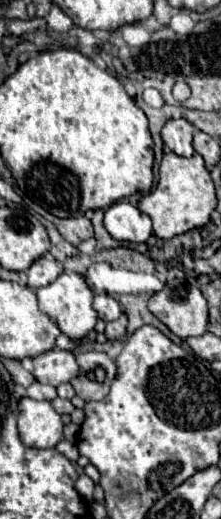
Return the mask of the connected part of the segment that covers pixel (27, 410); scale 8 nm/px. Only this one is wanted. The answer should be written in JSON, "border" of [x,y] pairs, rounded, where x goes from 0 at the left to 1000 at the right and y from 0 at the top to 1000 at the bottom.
{"border":[[[100,765],[81,792],[81,834],[118,861],[217,865],[290,846],[290,815],[217,773]]]}

